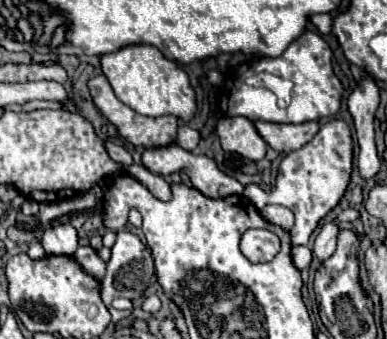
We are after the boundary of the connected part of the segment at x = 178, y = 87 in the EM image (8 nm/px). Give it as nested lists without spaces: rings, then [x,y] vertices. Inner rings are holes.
[[[130,44],[116,52],[100,56],[102,74],[108,78],[116,96],[142,116],[178,116],[190,120],[196,112],[196,96],[188,82],[188,76],[174,60],[168,60],[158,48],[148,44]]]

